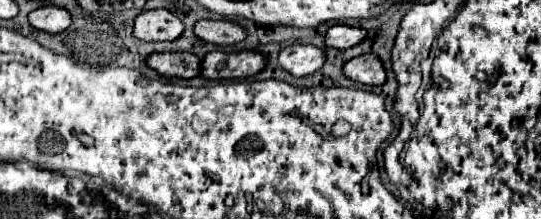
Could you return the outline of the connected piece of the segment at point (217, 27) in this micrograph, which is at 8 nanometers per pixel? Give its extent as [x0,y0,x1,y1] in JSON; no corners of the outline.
[195,20,245,46]

